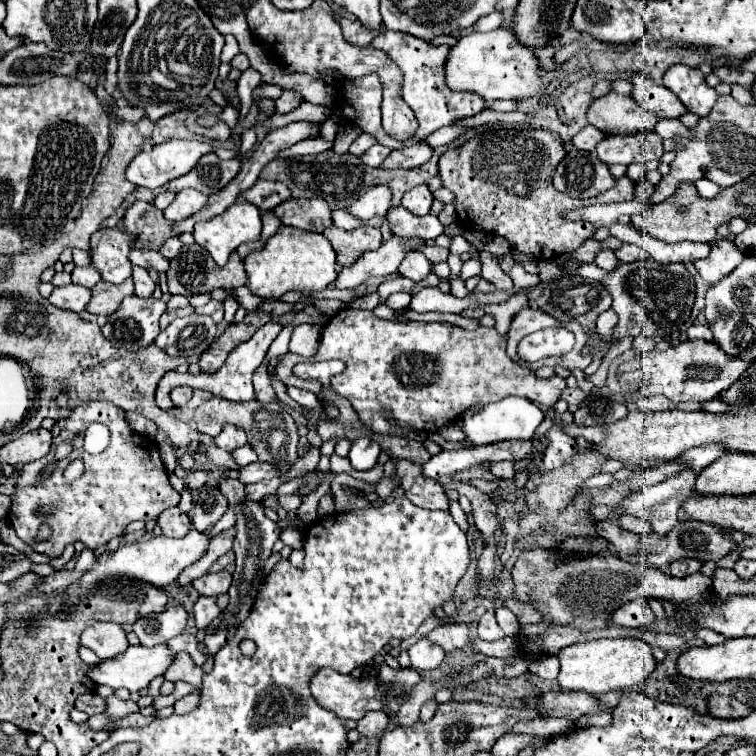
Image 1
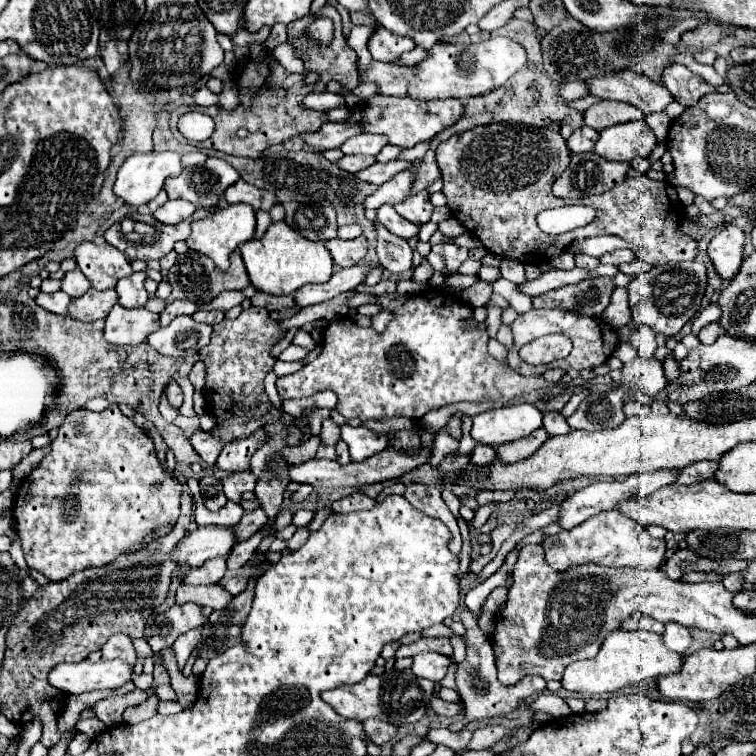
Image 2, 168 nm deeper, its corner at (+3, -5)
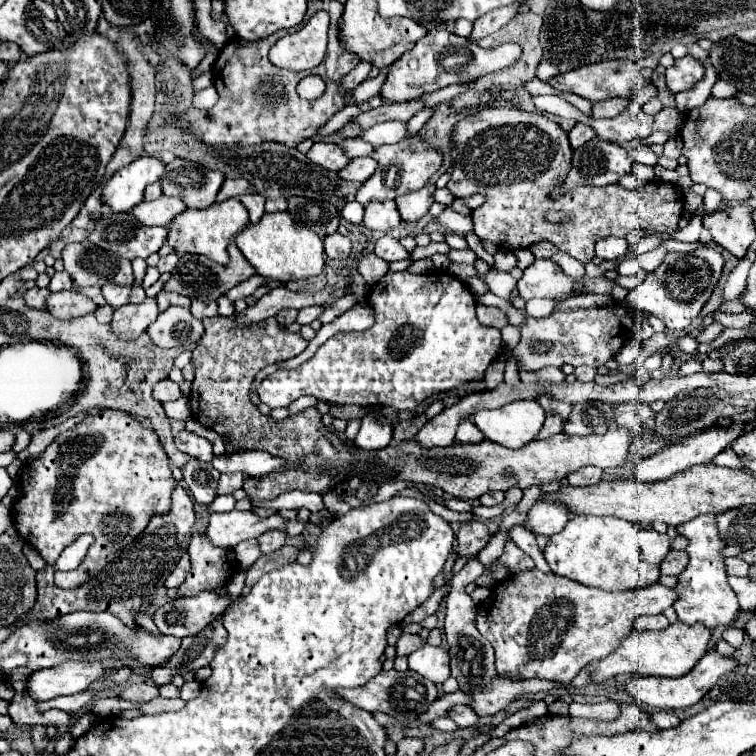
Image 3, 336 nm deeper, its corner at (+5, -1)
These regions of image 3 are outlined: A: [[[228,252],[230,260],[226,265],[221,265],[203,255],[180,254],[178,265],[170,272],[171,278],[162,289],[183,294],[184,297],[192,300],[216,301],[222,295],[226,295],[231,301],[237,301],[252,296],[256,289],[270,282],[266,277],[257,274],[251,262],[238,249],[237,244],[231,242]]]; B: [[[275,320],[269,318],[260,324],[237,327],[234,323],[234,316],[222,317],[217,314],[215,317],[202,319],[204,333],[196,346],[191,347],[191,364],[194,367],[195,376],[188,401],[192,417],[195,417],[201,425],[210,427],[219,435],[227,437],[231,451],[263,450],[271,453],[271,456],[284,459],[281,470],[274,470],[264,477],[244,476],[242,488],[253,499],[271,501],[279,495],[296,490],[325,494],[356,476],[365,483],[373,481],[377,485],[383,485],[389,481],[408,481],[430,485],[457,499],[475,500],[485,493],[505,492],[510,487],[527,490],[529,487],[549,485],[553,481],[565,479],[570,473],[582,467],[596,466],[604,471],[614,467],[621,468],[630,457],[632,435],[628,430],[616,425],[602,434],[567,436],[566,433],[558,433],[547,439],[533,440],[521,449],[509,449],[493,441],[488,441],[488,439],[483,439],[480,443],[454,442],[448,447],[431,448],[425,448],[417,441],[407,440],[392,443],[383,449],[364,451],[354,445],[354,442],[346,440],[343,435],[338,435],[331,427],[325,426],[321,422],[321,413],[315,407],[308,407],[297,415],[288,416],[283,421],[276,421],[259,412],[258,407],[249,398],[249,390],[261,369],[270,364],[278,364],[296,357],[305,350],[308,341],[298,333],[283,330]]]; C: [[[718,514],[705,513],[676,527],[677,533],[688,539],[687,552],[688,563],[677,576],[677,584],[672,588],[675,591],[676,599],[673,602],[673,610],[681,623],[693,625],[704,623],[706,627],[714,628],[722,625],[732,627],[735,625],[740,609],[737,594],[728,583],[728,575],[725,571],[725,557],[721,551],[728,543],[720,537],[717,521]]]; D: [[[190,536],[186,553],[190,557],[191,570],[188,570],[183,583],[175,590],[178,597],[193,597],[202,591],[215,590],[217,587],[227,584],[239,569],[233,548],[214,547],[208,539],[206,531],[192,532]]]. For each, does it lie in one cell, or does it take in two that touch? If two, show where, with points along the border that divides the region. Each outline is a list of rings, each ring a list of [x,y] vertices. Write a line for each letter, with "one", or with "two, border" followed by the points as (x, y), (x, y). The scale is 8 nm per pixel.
A: two, border (256, 274), (235, 285), (226, 294)
B: one
C: one
D: one

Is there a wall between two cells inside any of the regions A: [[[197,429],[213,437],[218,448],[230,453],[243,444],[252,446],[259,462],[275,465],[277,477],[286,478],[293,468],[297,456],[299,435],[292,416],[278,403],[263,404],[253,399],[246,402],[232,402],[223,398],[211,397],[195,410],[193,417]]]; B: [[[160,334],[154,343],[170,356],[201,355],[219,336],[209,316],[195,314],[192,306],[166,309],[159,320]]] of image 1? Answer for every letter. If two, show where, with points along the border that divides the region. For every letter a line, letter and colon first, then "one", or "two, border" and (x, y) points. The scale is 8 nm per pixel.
A: two, border (213, 437), (227, 423), (234, 423), (245, 432), (247, 443)
B: two, border (194, 313), (176, 317), (161, 330)

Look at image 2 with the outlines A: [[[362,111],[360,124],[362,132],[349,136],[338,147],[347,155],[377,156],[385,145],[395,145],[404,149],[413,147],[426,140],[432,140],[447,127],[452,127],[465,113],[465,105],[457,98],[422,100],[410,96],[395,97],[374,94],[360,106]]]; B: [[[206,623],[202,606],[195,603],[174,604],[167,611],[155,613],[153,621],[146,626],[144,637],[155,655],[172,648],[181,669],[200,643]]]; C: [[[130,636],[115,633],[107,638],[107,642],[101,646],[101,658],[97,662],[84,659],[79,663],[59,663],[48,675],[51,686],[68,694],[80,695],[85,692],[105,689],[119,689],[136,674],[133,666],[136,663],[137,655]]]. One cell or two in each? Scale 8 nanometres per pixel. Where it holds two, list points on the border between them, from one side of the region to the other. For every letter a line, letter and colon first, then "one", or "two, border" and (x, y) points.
A: two, border (362, 132), (380, 133), (388, 143)
B: two, border (205, 623), (190, 628), (181, 634), (172, 643), (172, 647)
C: two, border (100, 659), (119, 657), (133, 665)

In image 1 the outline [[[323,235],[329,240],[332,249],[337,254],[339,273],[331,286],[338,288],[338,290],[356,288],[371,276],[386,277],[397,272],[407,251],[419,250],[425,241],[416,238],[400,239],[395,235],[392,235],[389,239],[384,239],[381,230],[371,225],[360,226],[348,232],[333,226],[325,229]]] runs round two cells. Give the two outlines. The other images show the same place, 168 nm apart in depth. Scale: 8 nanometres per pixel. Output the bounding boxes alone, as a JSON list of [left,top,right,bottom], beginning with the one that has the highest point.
[[323,225,384,268],[331,235,424,290]]

